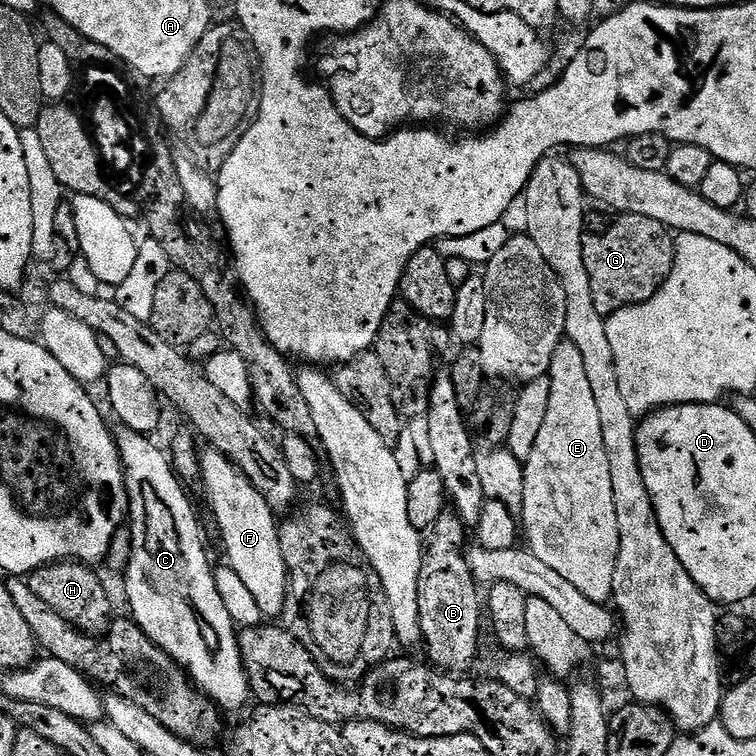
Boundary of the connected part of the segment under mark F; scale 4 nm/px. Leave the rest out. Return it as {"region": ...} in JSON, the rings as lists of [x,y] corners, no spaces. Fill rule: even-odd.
{"region":[[[208,446],[199,453],[200,466],[198,469],[199,483],[204,483],[204,496],[208,499],[208,508],[212,511],[212,516],[216,519],[216,524],[220,527],[220,540],[224,543],[224,552],[228,555],[226,564],[237,572],[242,578],[243,585],[250,590],[251,597],[258,602],[258,609],[264,618],[270,616],[279,617],[284,611],[286,594],[288,593],[288,571],[284,565],[284,555],[280,549],[280,529],[278,527],[278,516],[266,498],[254,490],[251,482],[241,474],[220,453]]]}

